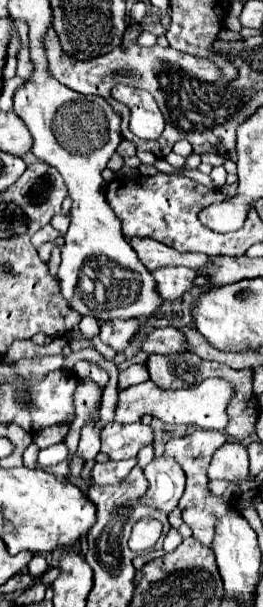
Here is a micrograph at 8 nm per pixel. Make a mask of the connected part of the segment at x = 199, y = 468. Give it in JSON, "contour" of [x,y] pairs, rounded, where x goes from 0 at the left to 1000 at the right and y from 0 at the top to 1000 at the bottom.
{"contour":[[[753,707],[738,710],[730,717],[707,717],[707,720],[662,720],[654,727],[631,730],[631,740],[624,740],[624,750],[639,753],[662,753],[669,759],[684,759],[684,769],[700,773],[707,779],[707,809],[684,822],[684,839],[692,839],[692,855],[700,862],[730,871],[738,878],[738,888],[753,888],[776,901],[798,901],[806,904],[806,888],[821,881],[821,862],[837,858],[837,852],[852,852],[867,842],[913,842],[928,845],[935,839],[935,825],[913,819],[913,822],[890,822],[882,832],[867,832],[875,822],[852,822],[852,819],[821,819],[798,812],[791,806],[791,763],[798,763],[798,753],[814,750],[814,743],[837,738],[859,728],[852,713],[837,710],[783,710],[783,707]]]}

